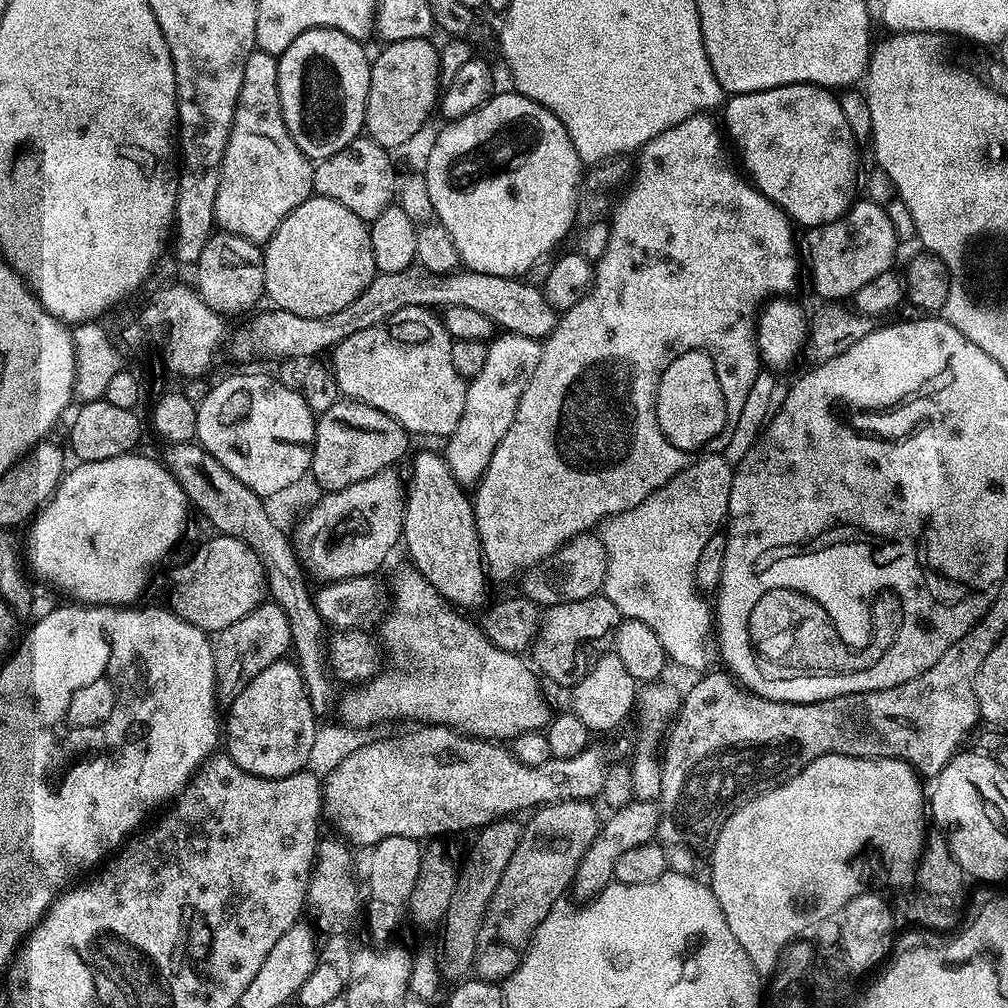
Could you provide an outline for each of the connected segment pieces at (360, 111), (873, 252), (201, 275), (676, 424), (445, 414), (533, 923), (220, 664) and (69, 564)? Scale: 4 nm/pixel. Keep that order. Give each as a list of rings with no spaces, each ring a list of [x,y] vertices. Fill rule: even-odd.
[[[311,28],[306,34],[298,34],[278,58],[278,90],[286,130],[290,130],[294,142],[313,162],[338,154],[342,146],[361,135],[372,73],[370,56],[364,53],[364,47],[361,41],[342,34],[337,28]]]
[[[865,198],[857,199],[852,207],[834,222],[809,228],[803,235],[802,260],[806,265],[806,272],[812,275],[813,290],[824,299],[824,302],[844,302],[847,296],[848,299],[855,297],[856,291],[866,286],[866,282],[874,282],[878,274],[887,272],[893,267],[892,259],[895,258],[898,247],[894,226],[890,226],[890,218],[883,204],[875,204]]]
[[[223,230],[213,231],[212,237],[206,242],[202,254],[194,265],[196,271],[196,288],[201,300],[206,301],[215,312],[229,314],[228,312],[242,312],[252,308],[264,296],[264,253],[254,242]]]
[[[708,366],[700,368],[696,376],[697,380],[692,377],[692,372],[688,368],[667,368],[662,374],[660,388],[664,392],[676,392],[676,396],[658,396],[656,403],[656,417],[662,430],[668,433],[670,442],[674,442],[678,450],[686,450],[689,454],[699,453],[702,446],[707,446],[711,442],[714,434],[718,434],[722,426],[720,416],[726,415],[726,410],[718,403],[718,389],[713,369]]]
[[[410,306],[406,310],[398,310],[398,314],[390,314],[383,324],[366,326],[366,330],[350,334],[331,349],[330,367],[340,387],[341,397],[374,406],[374,410],[382,410],[382,414],[394,418],[394,422],[398,422],[409,434],[417,432],[420,436],[447,438],[456,429],[466,410],[468,380],[454,370],[454,361],[450,358],[452,335],[437,317],[435,320],[432,316],[429,309]]]
[[[562,800],[558,804],[543,805],[527,817],[528,824],[526,822],[523,825],[517,849],[514,850],[513,857],[510,858],[505,873],[502,874],[502,880],[489,902],[488,912],[484,916],[484,929],[477,934],[474,968],[483,979],[498,982],[511,974],[519,964],[535,928],[561,903],[560,895],[568,887],[573,887],[578,866],[596,841],[596,835],[600,833],[602,827],[602,816],[596,813],[596,806],[595,803],[586,800]]]
[[[262,602],[253,612],[230,622],[226,630],[218,630],[211,637],[214,668],[216,670],[216,694],[221,701],[231,702],[241,690],[266,666],[289,655],[292,646],[290,622],[275,602]]]
[[[129,454],[127,456],[119,456],[118,458],[106,458],[102,462],[80,462],[75,466],[77,468],[69,467],[67,471],[64,472],[63,476],[60,479],[60,484],[56,487],[56,492],[53,493],[52,497],[49,498],[48,503],[42,508],[39,514],[35,517],[34,523],[31,525],[32,532],[30,534],[30,540],[28,542],[28,548],[26,544],[26,550],[30,552],[30,558],[28,557],[30,568],[33,573],[37,572],[38,575],[44,578],[50,578],[51,582],[54,584],[61,584],[66,591],[69,592],[69,597],[75,598],[77,601],[83,602],[85,604],[111,604],[113,606],[128,606],[133,602],[139,601],[136,600],[140,596],[140,591],[144,588],[144,582],[148,574],[148,570],[151,568],[152,564],[156,564],[160,560],[160,556],[164,556],[172,547],[176,544],[176,539],[184,532],[184,523],[188,520],[188,512],[190,513],[190,505],[188,503],[187,497],[184,495],[184,491],[180,488],[180,483],[176,481],[176,477],[168,470],[167,467],[159,459],[151,460],[148,456],[136,456],[137,454]]]

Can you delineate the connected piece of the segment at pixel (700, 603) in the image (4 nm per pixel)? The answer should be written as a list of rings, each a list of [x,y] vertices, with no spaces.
[[[723,454],[697,455],[677,476],[670,478],[670,482],[650,494],[650,498],[604,521],[598,532],[600,541],[606,546],[606,578],[602,595],[618,606],[623,619],[646,622],[646,626],[658,634],[669,661],[680,668],[689,668],[695,674],[703,673],[709,667],[712,652],[708,649],[708,635],[714,632],[713,605],[704,601],[705,593],[696,583],[698,558],[702,558],[707,540],[721,531],[727,521],[733,471],[733,465]]]

